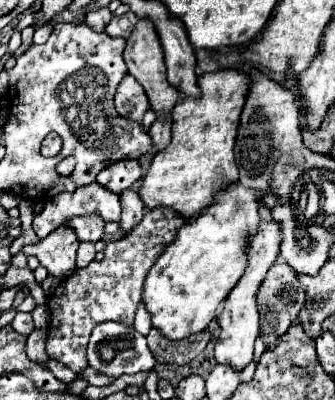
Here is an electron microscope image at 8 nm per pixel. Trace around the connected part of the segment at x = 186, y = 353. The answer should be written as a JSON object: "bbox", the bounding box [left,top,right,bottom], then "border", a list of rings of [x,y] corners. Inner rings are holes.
{"bbox":[146,328,210,364],"border":[[[154,328],[150,330],[150,334],[146,336],[148,340],[148,348],[152,350],[156,362],[160,364],[188,364],[192,358],[196,358],[208,344],[210,334],[208,332],[198,332],[196,336],[188,336],[182,342],[170,342],[168,338],[164,338],[160,332],[156,332]]]}

